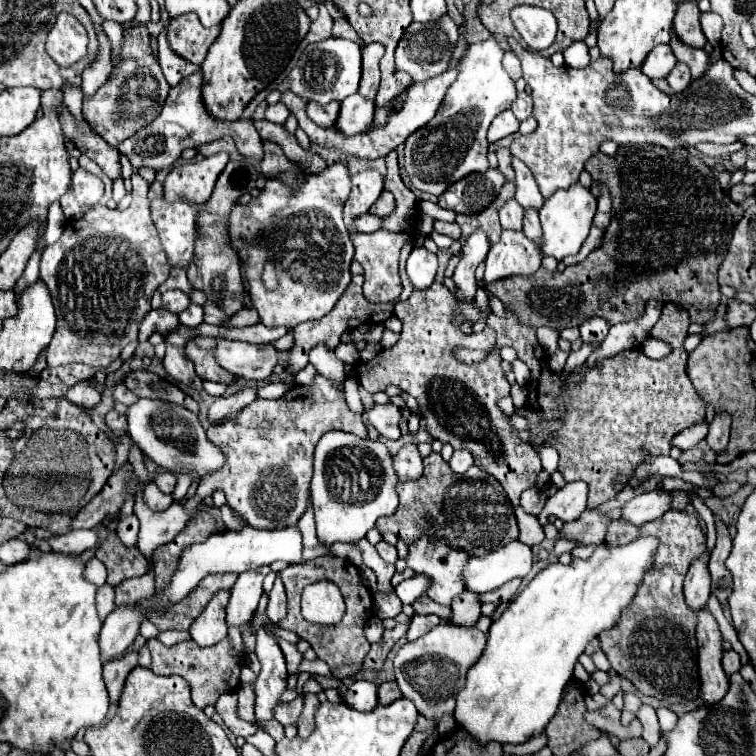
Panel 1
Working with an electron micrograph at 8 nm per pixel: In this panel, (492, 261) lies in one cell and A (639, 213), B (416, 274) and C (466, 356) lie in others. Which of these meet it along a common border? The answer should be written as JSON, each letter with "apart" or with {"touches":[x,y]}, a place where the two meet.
{"A":{"touches":[511,275]},"B":"apart","C":"apart"}

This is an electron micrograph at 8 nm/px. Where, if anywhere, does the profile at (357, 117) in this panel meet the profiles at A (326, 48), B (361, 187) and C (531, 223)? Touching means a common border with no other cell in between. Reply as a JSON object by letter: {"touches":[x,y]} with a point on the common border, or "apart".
{"A":{"touches":[348,96]},"B":"apart","C":"apart"}

